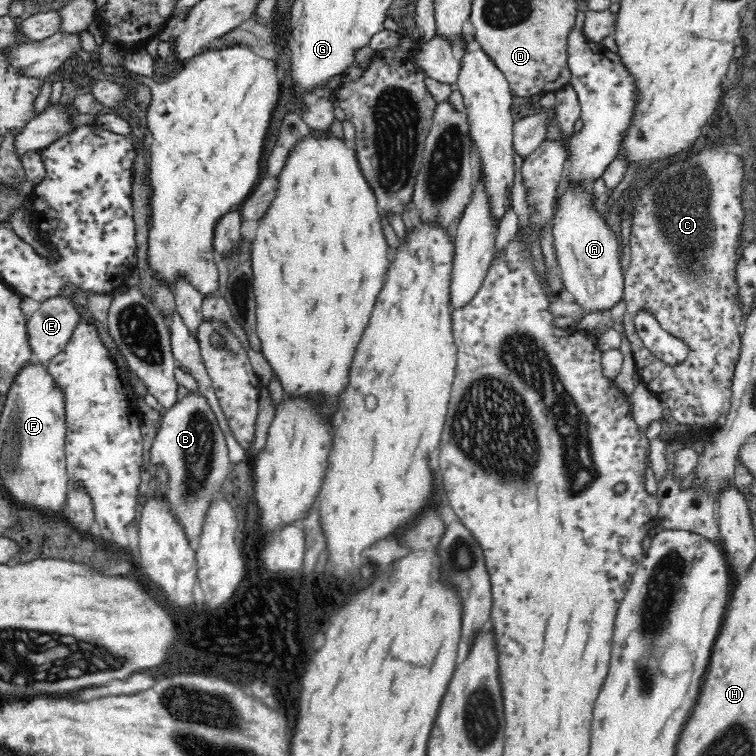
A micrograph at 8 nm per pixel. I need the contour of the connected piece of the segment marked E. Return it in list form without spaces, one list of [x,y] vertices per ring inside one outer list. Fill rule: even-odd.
[[[60,295],[42,302],[28,321],[28,341],[34,359],[47,364],[70,342],[80,324],[77,298]]]

